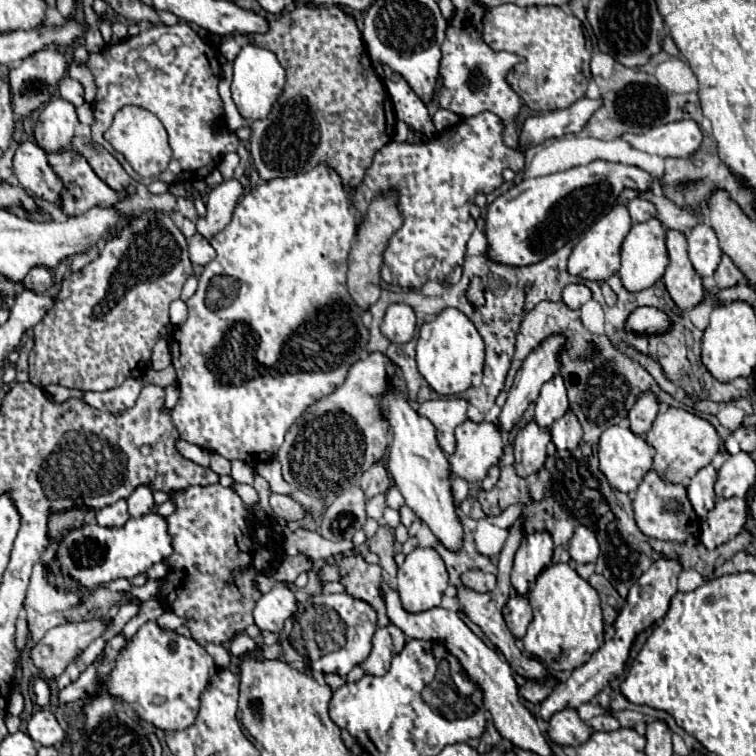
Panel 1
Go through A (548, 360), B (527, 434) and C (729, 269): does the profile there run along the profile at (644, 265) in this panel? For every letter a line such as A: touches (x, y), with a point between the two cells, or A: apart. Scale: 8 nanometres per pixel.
A: apart
B: apart
C: apart

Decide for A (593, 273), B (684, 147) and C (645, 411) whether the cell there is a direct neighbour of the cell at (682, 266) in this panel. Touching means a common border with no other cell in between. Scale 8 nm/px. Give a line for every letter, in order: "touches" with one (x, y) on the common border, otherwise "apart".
A: apart
B: apart
C: apart

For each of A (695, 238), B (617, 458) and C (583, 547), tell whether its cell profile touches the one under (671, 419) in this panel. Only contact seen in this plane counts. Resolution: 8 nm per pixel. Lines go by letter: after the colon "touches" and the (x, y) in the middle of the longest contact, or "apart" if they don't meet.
A: apart
B: touches (652, 448)
C: apart

